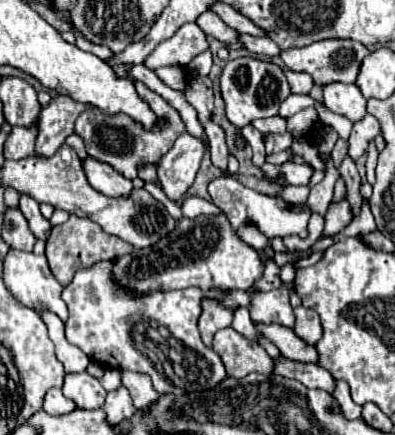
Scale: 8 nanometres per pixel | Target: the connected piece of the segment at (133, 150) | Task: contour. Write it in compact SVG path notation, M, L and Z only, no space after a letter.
M135 82L135 88L137 88L139 96L151 104L151 108L153 108L153 112L157 116L163 116L163 118L169 120L159 130L147 132L139 124L135 124L129 116L125 116L125 114L105 116L99 108L87 108L85 112L81 112L81 116L75 122L75 132L85 140L87 154L93 156L93 158L97 158L97 160L101 160L101 162L111 164L115 170L119 170L127 178L135 178L137 176L137 166L143 164L143 162L157 164L161 160L161 156L173 146L173 140L177 140L177 136L185 130L179 114L163 98L159 98L157 94L153 94L141 82Z

